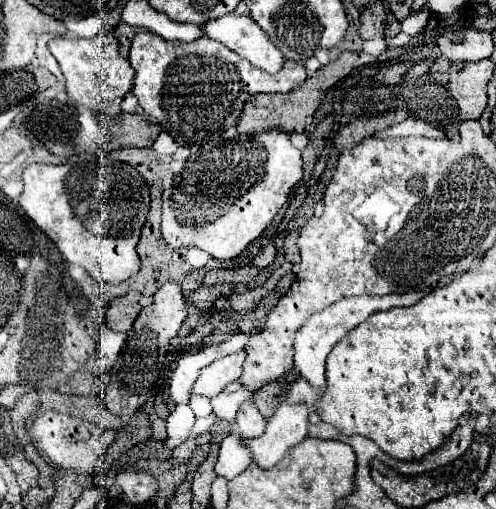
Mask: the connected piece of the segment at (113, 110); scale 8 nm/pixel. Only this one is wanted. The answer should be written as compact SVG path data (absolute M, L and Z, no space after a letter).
M99 34L91 40L59 36L49 42L49 50L57 58L67 80L67 94L75 102L95 112L103 112L105 116L117 116L121 112L121 100L133 86L135 70L129 60L119 54L119 42L115 36Z

